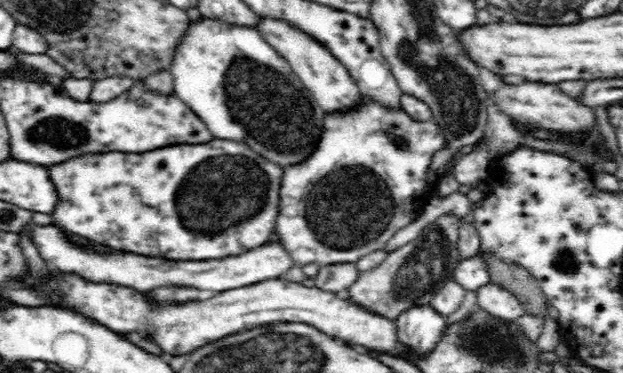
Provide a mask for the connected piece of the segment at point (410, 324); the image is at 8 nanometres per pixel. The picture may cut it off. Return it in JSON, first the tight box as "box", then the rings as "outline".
{"box":[396,304,446,357],"outline":[[[429,304],[411,306],[396,322],[399,343],[421,357],[427,357],[436,350],[446,330],[446,318],[435,313]]]}

